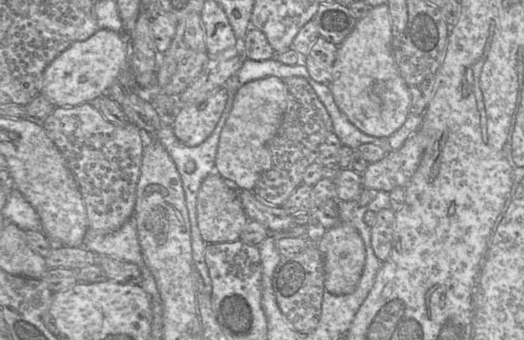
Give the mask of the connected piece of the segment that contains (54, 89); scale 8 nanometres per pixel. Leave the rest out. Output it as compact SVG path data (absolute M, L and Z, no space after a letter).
M99 28L85 41L74 41L45 68L40 94L55 107L74 107L107 94L109 87L129 69L130 40L124 33Z

